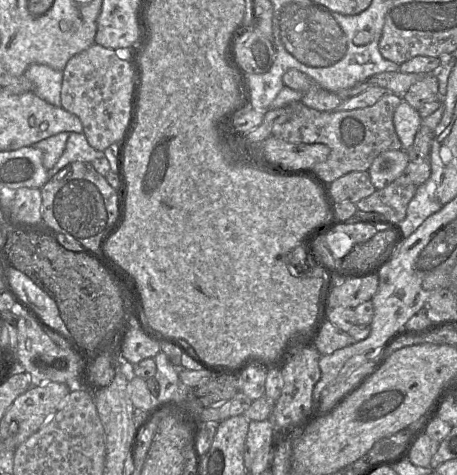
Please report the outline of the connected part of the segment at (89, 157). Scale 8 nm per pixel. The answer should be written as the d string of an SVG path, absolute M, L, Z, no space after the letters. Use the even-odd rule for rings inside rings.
M70 132L64 152L57 163L48 170L48 180L72 162L92 162L101 157L104 157L104 152L90 146L83 133Z

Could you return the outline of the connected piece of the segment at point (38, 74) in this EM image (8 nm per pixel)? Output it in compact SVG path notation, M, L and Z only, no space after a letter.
M32 63L24 76L33 85L32 91L48 103L61 107L61 86L63 73L44 64Z

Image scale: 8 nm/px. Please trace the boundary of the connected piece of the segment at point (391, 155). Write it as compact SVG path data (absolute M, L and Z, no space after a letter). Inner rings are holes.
M403 149L380 153L368 170L375 189L383 189L395 181L407 167L409 161L409 156Z

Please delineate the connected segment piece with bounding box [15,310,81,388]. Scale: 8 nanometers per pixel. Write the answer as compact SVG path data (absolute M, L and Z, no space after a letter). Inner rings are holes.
M19 310L19 321L17 326L18 343L16 347L16 359L31 375L31 386L38 387L45 383L56 382L68 385L70 388L79 388L77 378L80 372L81 362L79 357L68 347L62 348L49 337L28 310ZM57 359L66 361L65 369L57 369L54 362Z

